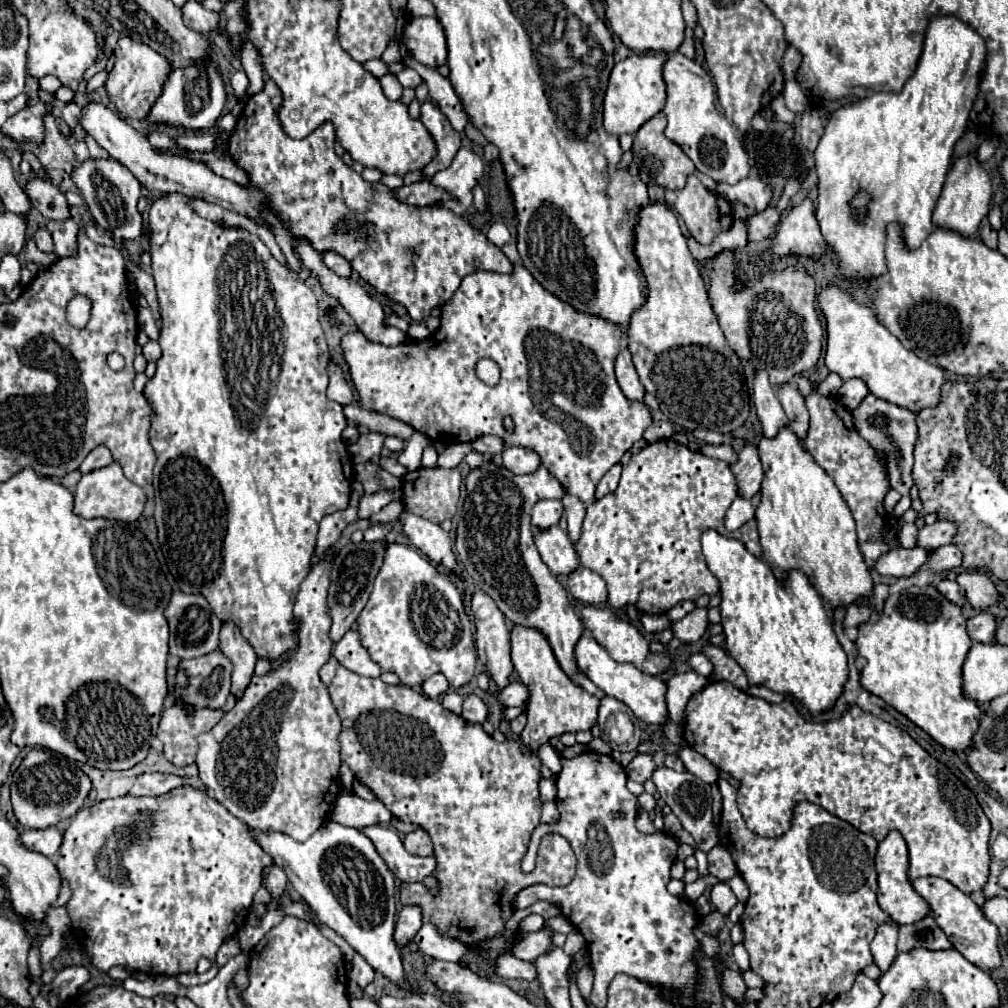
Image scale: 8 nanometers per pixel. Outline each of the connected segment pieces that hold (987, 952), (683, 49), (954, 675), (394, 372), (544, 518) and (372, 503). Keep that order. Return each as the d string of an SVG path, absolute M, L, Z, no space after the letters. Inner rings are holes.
M926 876L912 880L912 888L930 904L932 918L936 924L944 930L952 946L972 964L976 964L982 970L994 970L1000 966L1000 954L998 954L998 928L982 914L982 910L972 902L972 898L964 892L960 892L956 886L952 886L948 880Z
M689 27L685 28L685 38L678 51L688 58L693 58L695 56L695 36L693 29Z
M910 586L886 598L882 616L858 626L858 654L866 658L860 684L900 714L910 718L940 746L966 750L982 710L962 696L962 664L972 646L962 608L948 602L934 586Z
M514 266L512 274L496 274L496 272L474 272L468 274L460 288L454 292L454 296L442 306L442 314L440 314L440 328L426 340L406 340L398 346L384 346L384 344L374 344L368 338L364 338L364 334L360 334L360 330L356 332L348 332L342 336L342 352L344 352L344 360L348 364L350 370L350 378L360 394L360 404L366 410L376 410L382 414L388 414L396 420L402 420L406 424L410 424L414 430L422 432L424 436L428 436L432 442L440 442L444 446L450 444L460 444L460 442L474 442L476 438L484 436L484 434L492 434L492 436L500 436L506 446L524 446L534 450L542 464L548 468L548 472L552 476L556 476L560 480L560 484L564 486L564 490L576 498L580 498L584 504L594 502L594 490L596 484L600 482L600 478L614 466L620 462L620 458L624 456L626 450L632 448L634 442L638 442L644 434L644 430L652 424L652 416L650 410L644 402L636 402L636 400L628 400L622 390L618 388L616 376L614 376L614 360L620 352L620 340L622 340L622 330L620 326L616 326L614 322L608 322L606 318L594 316L594 314L584 314L576 308L572 308L570 304L562 302L560 298L556 298L552 292L548 292L544 286L540 286L534 276L524 268L524 266ZM482 358L490 358L500 366L500 382L498 386L490 388L486 386L478 376L476 376L476 364ZM500 416L510 416L514 420L514 432L508 432L504 428L504 422Z
M540 500L532 508L532 524L536 528L548 528L552 524L558 524L564 508L560 500Z
M382 490L376 494L362 494L358 502L358 518L378 514L390 502L402 502L402 490Z

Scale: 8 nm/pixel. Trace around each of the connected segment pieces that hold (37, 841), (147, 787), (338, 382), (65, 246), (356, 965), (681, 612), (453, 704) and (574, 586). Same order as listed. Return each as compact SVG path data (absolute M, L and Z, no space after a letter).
M46 828L46 830L24 830L20 834L20 842L28 846L28 850L44 854L46 858L54 860L58 854L58 848L62 844L62 834L58 828Z
M142 774L136 778L130 794L132 796L162 796L180 786L188 786L188 784L174 774Z
M330 360L330 368L328 368L328 370L330 370L328 398L334 400L334 402L338 402L338 404L342 404L342 406L350 404L350 402L352 402L352 390L350 390L350 386L348 386L342 370L340 370L332 360Z
M68 218L68 220L50 220L46 224L46 228L54 238L54 254L58 258L78 254L78 232L80 232L78 222L74 222L72 218Z
M360 954L354 956L350 978L356 980L356 984L358 984L362 990L364 990L368 984L372 984L372 980L374 980L374 970L372 970L372 966L370 966Z
M680 602L680 604L676 604L672 610L668 610L668 618L670 620L680 620L680 618L684 618L690 610L694 610L696 606L694 606L694 602Z
M450 690L450 692L442 698L442 706L444 706L446 710L454 712L456 716L460 716L460 714L462 714L462 698L460 698L460 694L454 692L454 690Z
M578 566L570 576L568 576L568 590L570 594L584 602L584 604L604 604L608 598L608 590L604 586L604 578L600 574Z

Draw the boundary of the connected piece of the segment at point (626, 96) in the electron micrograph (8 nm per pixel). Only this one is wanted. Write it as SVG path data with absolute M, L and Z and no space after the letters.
M632 54L612 68L606 98L604 98L604 128L612 136L636 134L636 130L656 116L666 102L666 84L662 68L666 54Z

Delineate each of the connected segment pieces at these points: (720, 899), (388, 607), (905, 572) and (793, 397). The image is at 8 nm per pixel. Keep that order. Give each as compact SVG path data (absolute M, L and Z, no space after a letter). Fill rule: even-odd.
M716 884L716 886L712 886L710 902L712 902L712 906L714 906L720 914L724 914L724 916L728 916L730 910L738 904L738 900L736 900L736 896L734 896L734 892L730 890L728 884Z
M390 544L386 550L384 566L376 576L370 600L358 616L358 634L362 646L368 650L370 658L382 668L382 672L394 672L400 678L400 684L414 690L418 690L422 682L434 674L444 674L450 686L458 690L468 684L476 672L478 654L460 590L426 558L402 544Z
M892 548L890 552L882 554L878 560L876 560L876 572L880 572L882 576L894 576L894 578L900 578L900 576L912 576L928 558L928 552L922 550L922 548L912 548L912 550L906 550L906 548Z
M792 382L780 384L776 394L778 394L778 400L790 420L790 428L796 432L796 436L800 440L804 440L806 430L808 430L808 408L806 408L804 396Z

